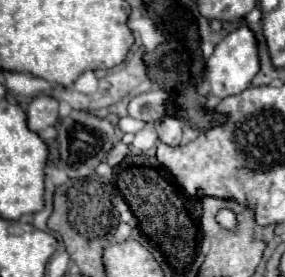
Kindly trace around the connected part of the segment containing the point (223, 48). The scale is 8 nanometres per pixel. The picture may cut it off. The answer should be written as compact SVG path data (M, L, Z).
M244 24L240 28L236 28L234 32L230 32L216 48L214 54L206 60L206 72L204 72L204 80L210 86L208 96L212 98L226 98L232 94L240 94L242 90L246 90L252 82L252 78L258 74L260 70L260 62L258 62L258 50L256 50L256 38L252 34L252 30Z

